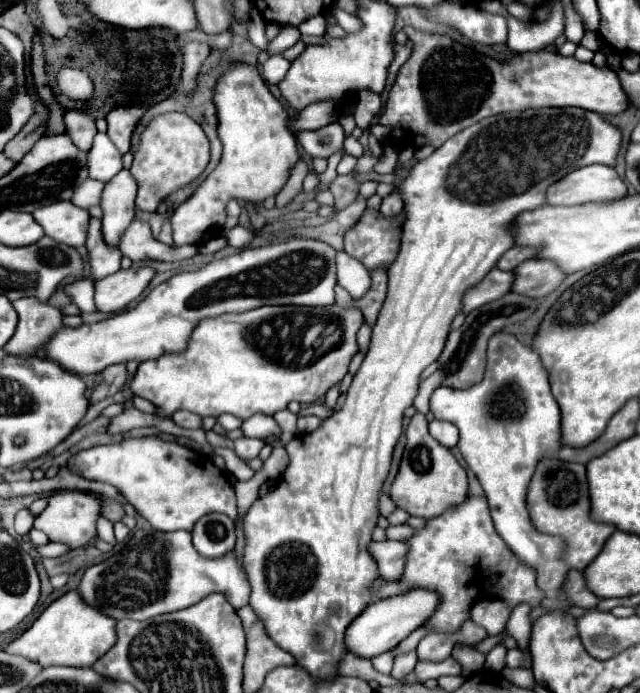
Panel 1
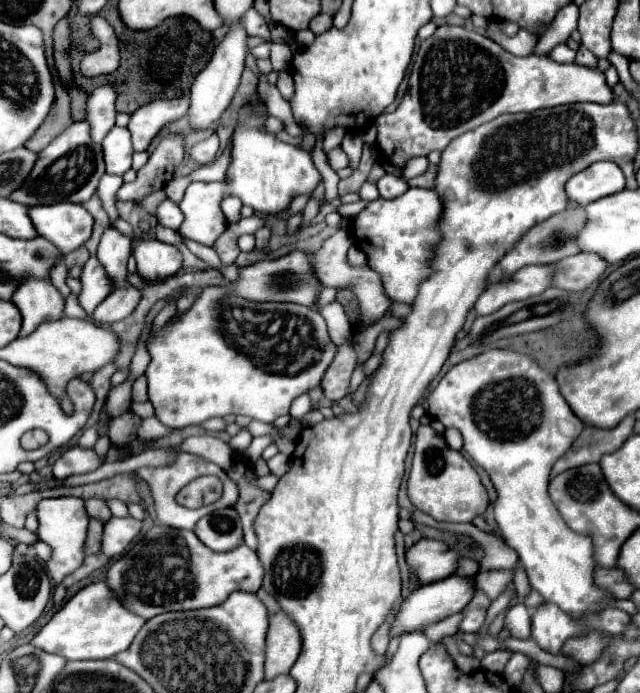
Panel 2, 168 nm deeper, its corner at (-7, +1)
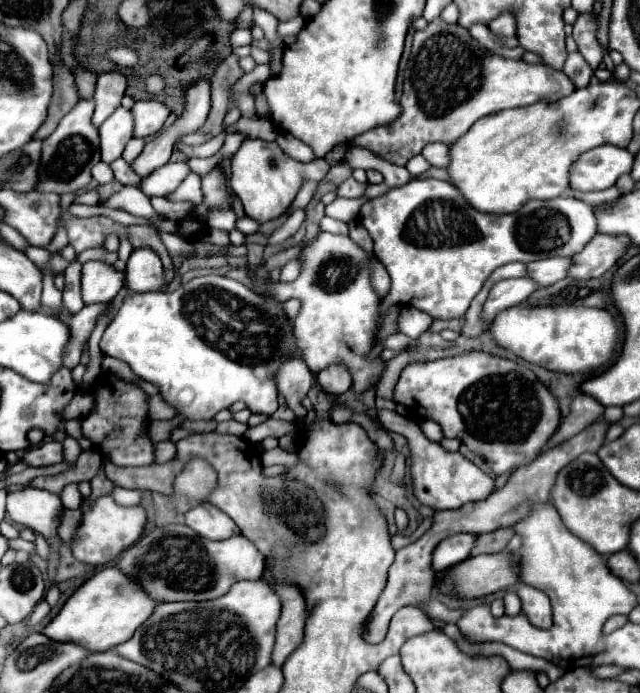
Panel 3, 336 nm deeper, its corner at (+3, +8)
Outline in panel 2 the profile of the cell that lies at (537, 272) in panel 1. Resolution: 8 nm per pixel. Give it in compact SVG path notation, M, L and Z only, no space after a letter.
M580 252L576 258L564 258L564 262L556 264L556 282L564 290L586 290L592 282L596 282L606 270L608 262L592 252Z

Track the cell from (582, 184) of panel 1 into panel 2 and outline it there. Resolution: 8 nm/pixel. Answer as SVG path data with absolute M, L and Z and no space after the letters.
M594 162L566 184L568 198L580 206L624 190L624 174L616 162Z

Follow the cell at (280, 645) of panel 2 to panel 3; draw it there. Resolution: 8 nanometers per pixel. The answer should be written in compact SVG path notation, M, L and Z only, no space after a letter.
M290 583L274 585L276 595L282 603L282 613L276 623L276 643L272 651L272 665L282 667L288 655L302 643L304 637L304 619L306 619L306 603L298 587Z

